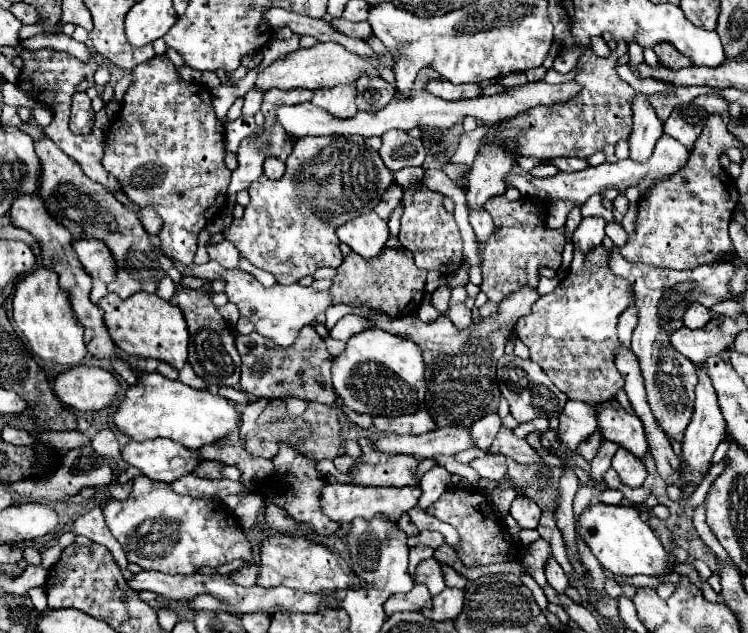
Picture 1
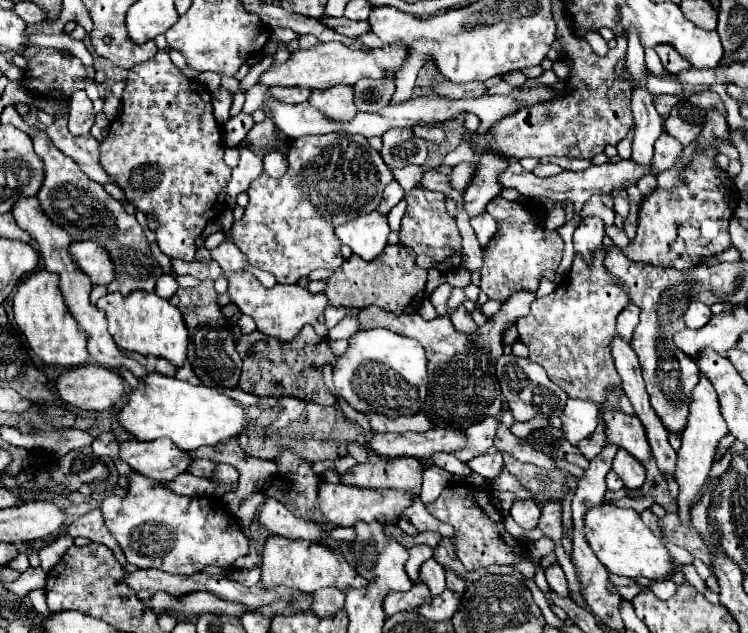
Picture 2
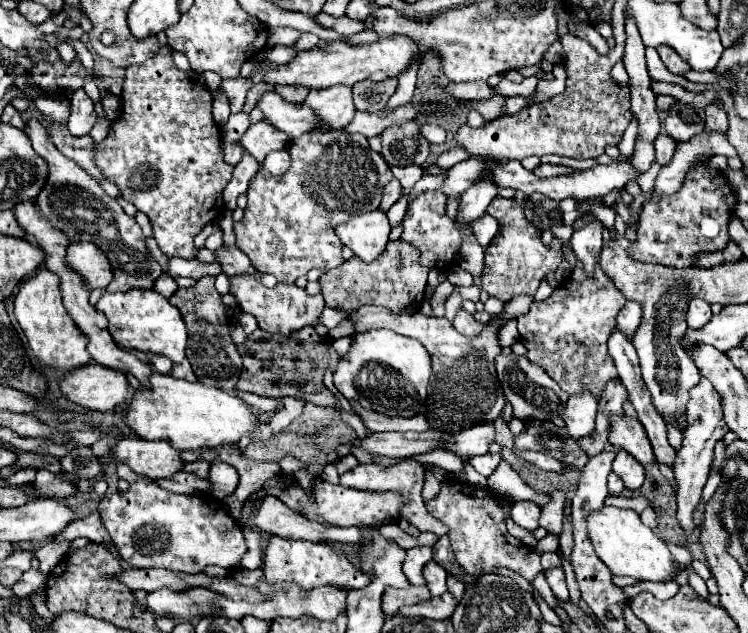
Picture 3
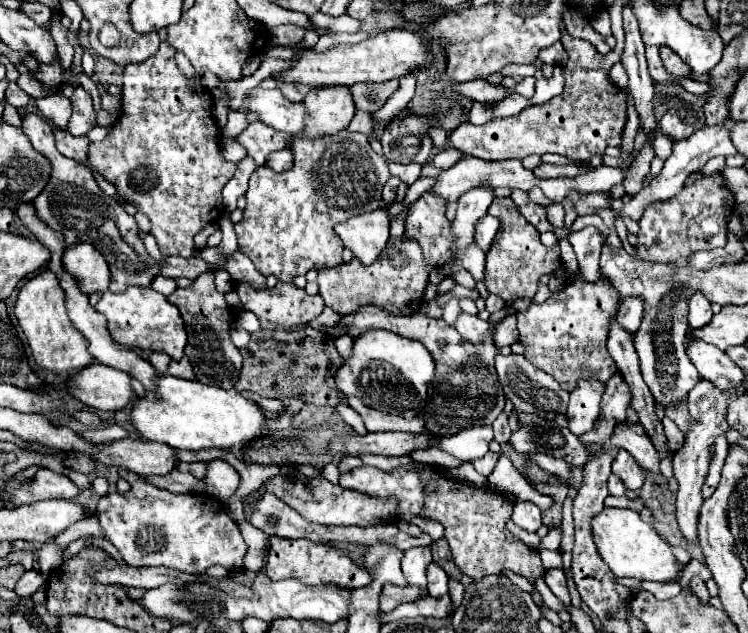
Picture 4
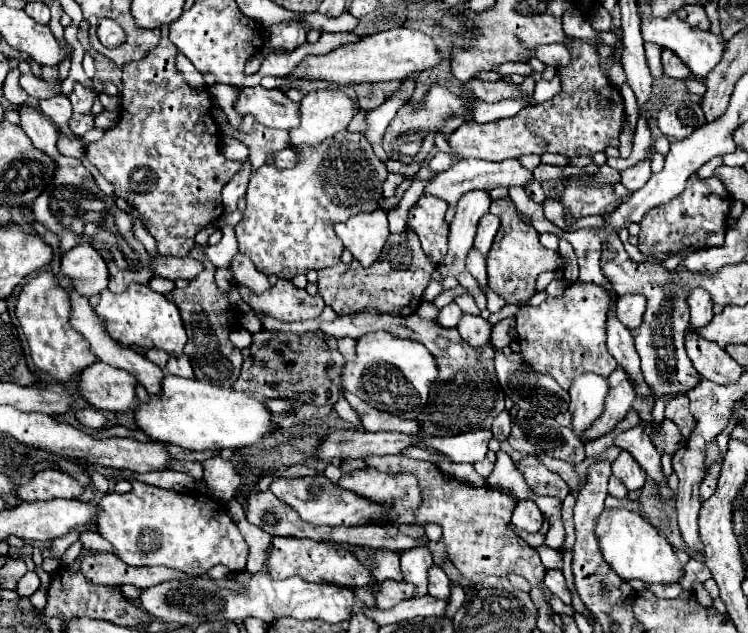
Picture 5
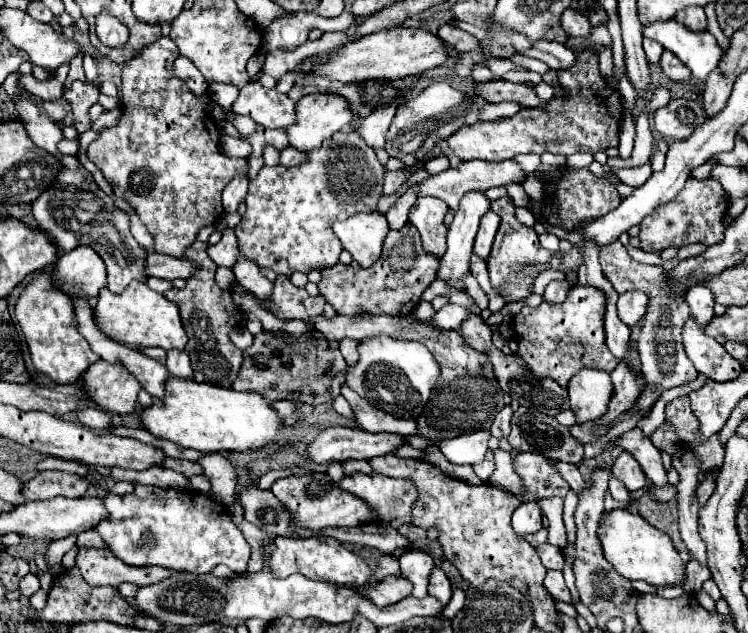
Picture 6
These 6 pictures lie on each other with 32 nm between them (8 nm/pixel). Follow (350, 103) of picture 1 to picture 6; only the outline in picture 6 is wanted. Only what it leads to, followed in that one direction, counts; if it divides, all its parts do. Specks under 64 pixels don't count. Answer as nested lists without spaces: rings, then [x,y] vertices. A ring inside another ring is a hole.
[[[308,94],[296,102],[296,122],[286,128],[286,134],[296,150],[314,152],[332,134],[344,130],[350,120],[352,112],[340,96]]]

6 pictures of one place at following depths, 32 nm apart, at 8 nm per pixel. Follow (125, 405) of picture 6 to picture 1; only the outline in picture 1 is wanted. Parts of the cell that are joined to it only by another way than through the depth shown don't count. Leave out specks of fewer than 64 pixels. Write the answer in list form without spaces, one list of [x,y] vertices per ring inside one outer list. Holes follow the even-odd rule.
[[[76,366],[58,374],[54,380],[58,400],[76,410],[108,408],[120,390],[122,384],[116,374],[98,366]]]

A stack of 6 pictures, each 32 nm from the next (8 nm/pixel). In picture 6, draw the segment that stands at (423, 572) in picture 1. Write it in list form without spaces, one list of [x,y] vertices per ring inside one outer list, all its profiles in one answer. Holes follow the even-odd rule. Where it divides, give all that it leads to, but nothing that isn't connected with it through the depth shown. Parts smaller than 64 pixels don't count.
[[[434,568],[434,570],[432,570],[430,584],[428,584],[428,594],[434,596],[436,600],[440,600],[442,604],[448,604],[448,600],[452,598],[450,580],[446,578],[446,574],[444,574],[440,568]]]

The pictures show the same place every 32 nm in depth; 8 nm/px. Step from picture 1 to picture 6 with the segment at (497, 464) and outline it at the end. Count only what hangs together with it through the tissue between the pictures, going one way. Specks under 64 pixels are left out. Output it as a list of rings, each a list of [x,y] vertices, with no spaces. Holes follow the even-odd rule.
[[[492,450],[486,452],[484,462],[474,464],[474,472],[476,472],[476,476],[478,476],[482,482],[488,482],[488,478],[490,478],[492,472],[494,472],[494,454],[492,454]]]

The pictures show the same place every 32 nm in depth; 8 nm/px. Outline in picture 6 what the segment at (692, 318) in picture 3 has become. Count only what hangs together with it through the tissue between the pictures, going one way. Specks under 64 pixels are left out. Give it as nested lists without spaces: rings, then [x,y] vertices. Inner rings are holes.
[[[696,284],[686,292],[686,304],[692,310],[692,316],[696,316],[696,320],[700,320],[700,324],[708,324],[714,318],[714,296],[712,292],[702,286]]]

